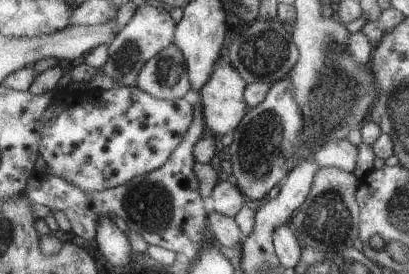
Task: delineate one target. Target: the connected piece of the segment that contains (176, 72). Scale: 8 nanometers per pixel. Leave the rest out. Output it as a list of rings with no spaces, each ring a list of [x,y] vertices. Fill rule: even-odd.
[[[170,43],[148,59],[136,77],[136,88],[160,100],[183,98],[190,92],[182,53]]]

